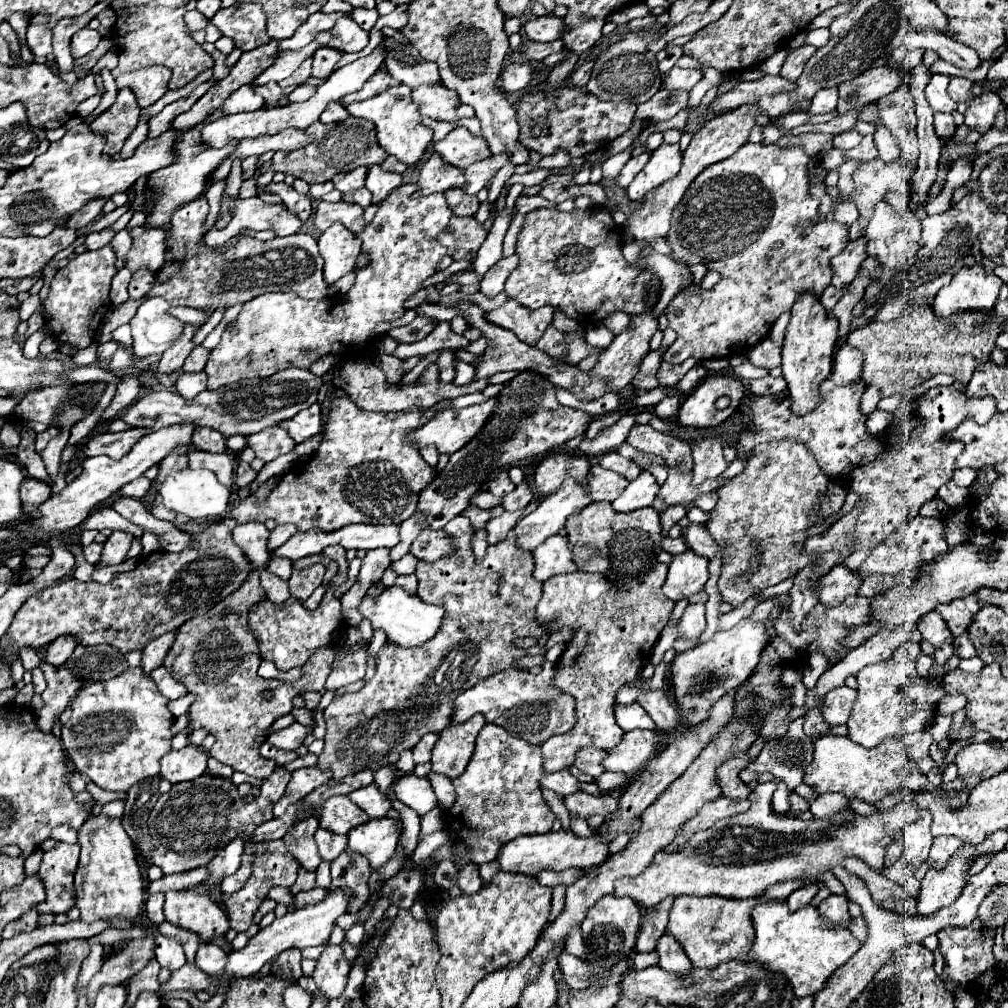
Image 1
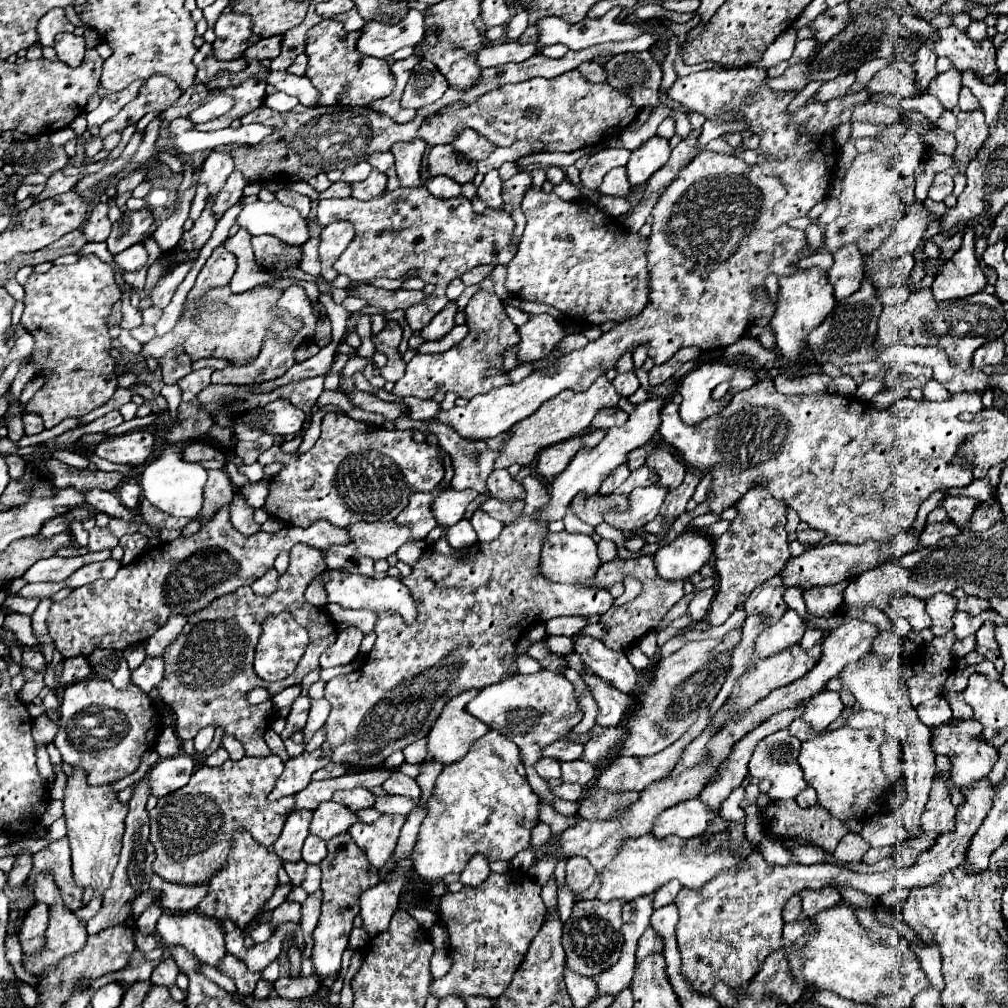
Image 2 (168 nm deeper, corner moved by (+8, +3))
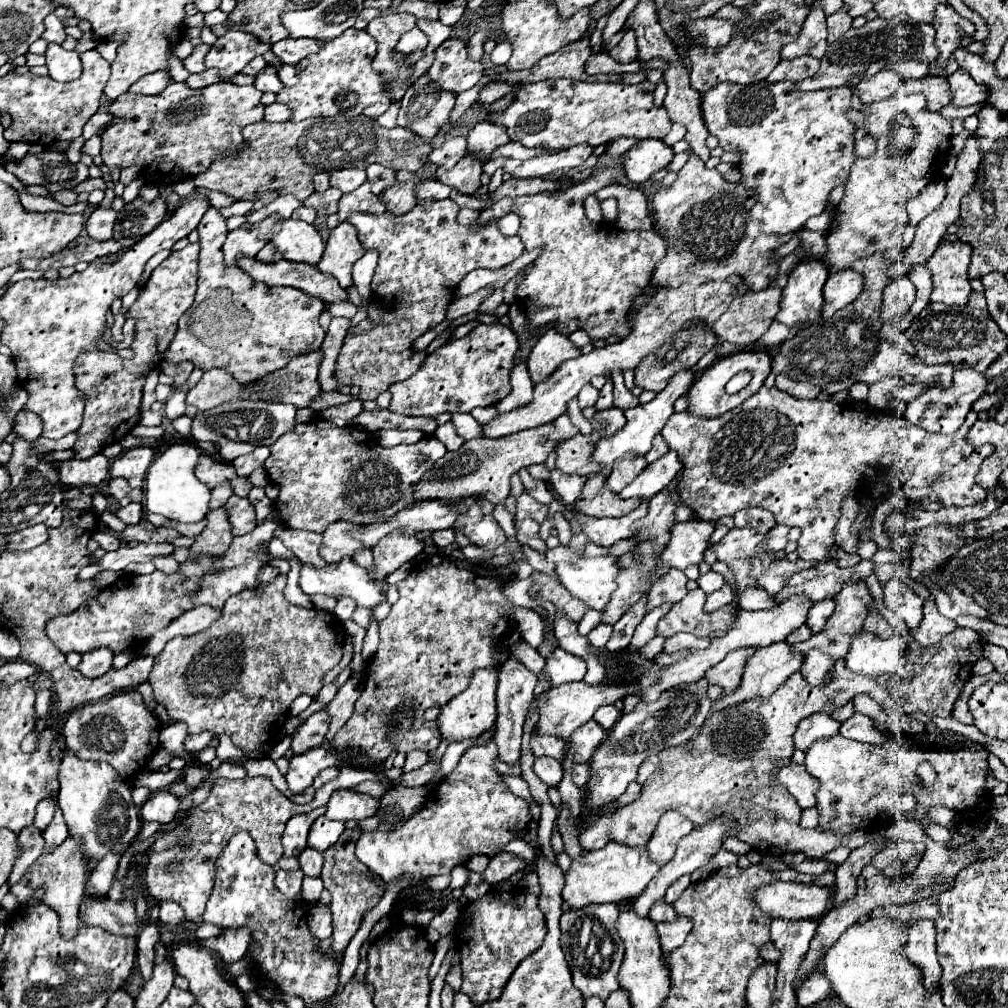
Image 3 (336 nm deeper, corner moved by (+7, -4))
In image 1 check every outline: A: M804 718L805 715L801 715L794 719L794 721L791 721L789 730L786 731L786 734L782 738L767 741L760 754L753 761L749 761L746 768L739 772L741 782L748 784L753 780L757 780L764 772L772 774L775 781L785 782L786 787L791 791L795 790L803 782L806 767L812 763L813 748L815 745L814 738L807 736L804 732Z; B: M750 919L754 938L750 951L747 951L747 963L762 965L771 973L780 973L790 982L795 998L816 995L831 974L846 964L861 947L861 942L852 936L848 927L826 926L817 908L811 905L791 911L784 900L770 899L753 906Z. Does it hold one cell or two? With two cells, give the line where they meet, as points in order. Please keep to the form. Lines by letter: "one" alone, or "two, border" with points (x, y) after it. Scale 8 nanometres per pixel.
A: one
B: one

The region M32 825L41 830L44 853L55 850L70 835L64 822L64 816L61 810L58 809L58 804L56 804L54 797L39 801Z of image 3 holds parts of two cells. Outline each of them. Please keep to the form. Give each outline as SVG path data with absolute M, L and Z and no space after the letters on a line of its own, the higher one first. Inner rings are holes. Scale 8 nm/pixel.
M54 797L39 801L38 806L36 806L36 816L32 825L35 825L43 833L47 826L49 826L49 823L52 822L57 809L58 804L56 804Z
M57 809L52 822L49 823L46 830L42 833L44 841L44 853L55 850L59 844L62 844L68 834L67 825L64 822L64 816L60 809Z

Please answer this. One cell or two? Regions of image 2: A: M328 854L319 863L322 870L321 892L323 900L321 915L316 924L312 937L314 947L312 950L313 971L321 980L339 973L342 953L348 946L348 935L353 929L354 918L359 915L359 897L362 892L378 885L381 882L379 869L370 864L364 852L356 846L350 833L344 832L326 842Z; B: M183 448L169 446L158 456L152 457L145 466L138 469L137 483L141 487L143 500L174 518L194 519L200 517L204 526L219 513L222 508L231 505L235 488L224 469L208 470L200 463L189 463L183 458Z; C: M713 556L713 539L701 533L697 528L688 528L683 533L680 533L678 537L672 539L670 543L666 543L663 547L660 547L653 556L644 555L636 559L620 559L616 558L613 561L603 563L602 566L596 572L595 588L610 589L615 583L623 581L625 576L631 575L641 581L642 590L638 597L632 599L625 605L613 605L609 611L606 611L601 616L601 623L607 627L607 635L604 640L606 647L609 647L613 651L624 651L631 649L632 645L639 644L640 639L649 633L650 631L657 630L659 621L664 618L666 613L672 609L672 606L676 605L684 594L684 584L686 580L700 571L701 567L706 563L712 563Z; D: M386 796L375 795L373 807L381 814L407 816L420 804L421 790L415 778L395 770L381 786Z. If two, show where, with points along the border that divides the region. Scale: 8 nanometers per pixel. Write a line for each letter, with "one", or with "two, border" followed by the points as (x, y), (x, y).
A: one
B: two, border (207, 471), (202, 490), (203, 501), (198, 515)
C: two, border (653, 556), (655, 569), (661, 576), (669, 580), (685, 580)
D: two, border (387, 794), (403, 794), (418, 799)

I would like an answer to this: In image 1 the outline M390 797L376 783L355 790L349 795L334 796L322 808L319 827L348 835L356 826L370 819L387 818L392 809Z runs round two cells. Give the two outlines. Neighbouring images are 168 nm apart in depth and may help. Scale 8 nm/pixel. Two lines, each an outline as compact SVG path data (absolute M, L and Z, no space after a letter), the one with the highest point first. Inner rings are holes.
M376 783L351 792L349 797L371 819L387 818L387 814L393 808L390 797L387 793L382 793Z
M349 795L334 796L325 803L322 808L319 827L348 835L348 832L356 826L369 822L370 816L361 810Z

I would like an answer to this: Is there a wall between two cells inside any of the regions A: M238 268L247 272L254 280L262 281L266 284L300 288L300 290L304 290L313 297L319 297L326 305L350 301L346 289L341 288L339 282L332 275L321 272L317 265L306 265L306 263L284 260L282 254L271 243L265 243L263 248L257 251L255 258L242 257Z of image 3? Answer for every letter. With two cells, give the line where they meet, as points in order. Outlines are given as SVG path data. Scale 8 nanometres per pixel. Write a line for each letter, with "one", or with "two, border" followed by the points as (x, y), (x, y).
A: two, border (254, 258), (264, 262), (282, 259)

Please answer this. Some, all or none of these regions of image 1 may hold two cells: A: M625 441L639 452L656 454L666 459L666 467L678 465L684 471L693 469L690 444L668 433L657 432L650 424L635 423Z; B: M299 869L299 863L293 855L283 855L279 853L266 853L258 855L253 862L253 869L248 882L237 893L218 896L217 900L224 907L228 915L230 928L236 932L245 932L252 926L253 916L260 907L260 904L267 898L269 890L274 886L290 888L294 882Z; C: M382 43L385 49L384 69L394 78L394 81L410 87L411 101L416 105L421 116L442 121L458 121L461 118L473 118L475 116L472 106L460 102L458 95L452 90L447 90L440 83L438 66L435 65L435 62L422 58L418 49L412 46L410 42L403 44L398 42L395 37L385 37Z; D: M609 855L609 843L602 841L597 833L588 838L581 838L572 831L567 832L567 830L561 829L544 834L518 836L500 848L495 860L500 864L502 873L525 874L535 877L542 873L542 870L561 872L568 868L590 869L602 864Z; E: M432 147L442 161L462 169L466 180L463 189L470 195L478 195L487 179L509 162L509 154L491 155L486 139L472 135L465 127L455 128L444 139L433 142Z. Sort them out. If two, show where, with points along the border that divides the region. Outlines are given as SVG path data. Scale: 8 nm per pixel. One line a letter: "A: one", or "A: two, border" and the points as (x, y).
A: one
B: one
C: two, border (439, 83), (421, 83), (411, 89)
D: one
E: two, border (491, 155), (473, 161), (462, 170)

